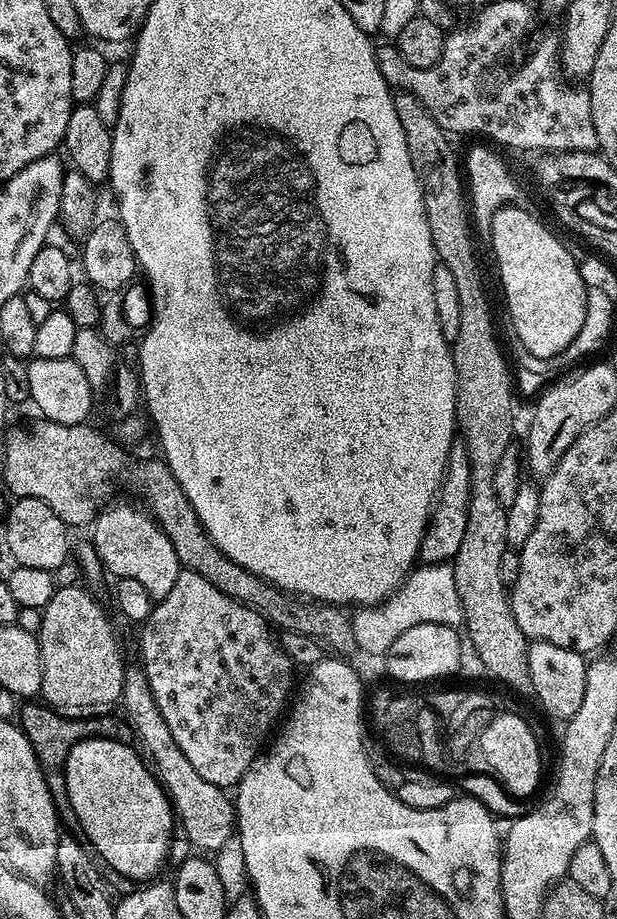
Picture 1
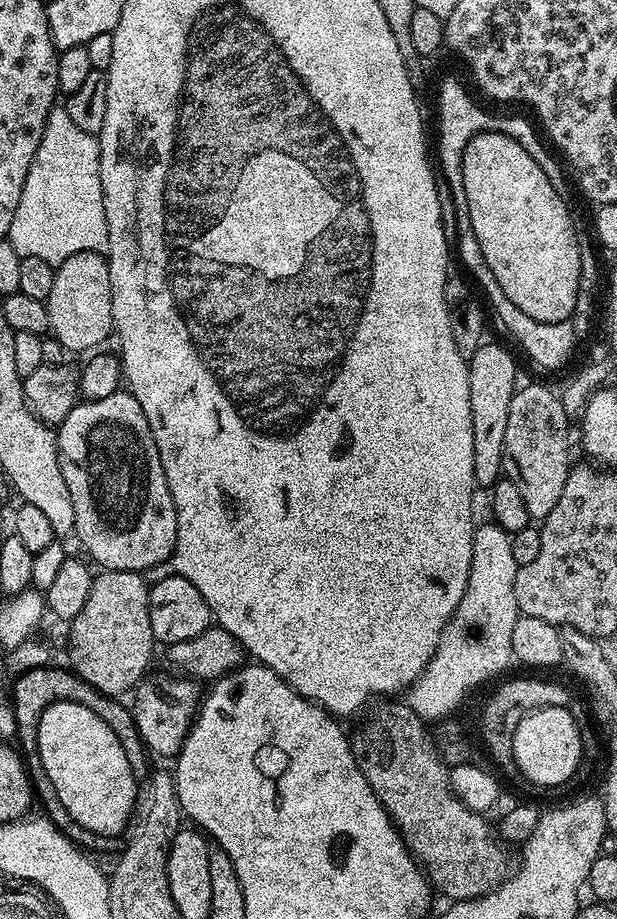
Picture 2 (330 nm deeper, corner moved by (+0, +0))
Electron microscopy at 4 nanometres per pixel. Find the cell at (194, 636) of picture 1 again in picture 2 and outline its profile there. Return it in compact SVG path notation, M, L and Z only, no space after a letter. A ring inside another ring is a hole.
M164 676L160 684L148 684L141 682L134 689L136 705L131 705L132 717L136 720L136 729L144 740L144 747L149 753L157 752L160 756L175 758L180 755L180 747L188 737L188 730L192 727L192 721L198 711L198 705L202 699L202 688L195 679L176 678L171 680Z

